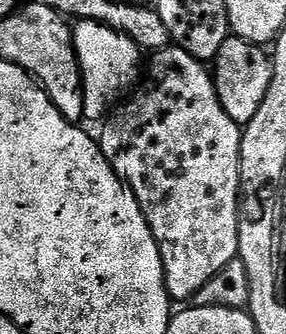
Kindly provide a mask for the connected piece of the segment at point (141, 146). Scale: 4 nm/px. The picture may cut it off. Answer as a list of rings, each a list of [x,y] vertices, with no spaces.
[[[168,45],[163,50],[156,50],[150,57],[151,64],[146,64],[147,75],[138,84],[137,90],[102,124],[103,132],[97,135],[100,149],[111,163],[113,170],[123,180],[128,191],[135,195],[139,207],[143,210],[148,229],[152,231],[155,243],[159,247],[160,261],[163,263],[163,284],[167,287],[167,294],[172,300],[190,300],[196,291],[215,274],[221,272],[225,266],[235,260],[239,253],[239,221],[241,218],[241,196],[239,194],[239,162],[241,161],[241,141],[244,128],[229,117],[218,99],[217,89],[212,72],[198,59],[193,58],[185,49]]]

